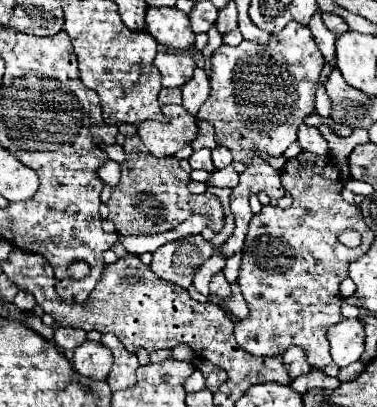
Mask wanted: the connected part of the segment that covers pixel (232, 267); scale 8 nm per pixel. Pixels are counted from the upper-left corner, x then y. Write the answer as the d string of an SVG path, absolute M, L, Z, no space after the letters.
M239 252L239 254L233 254L233 256L227 260L227 266L225 266L225 270L223 270L227 282L235 282L235 280L237 280L239 264L241 264L241 252Z

